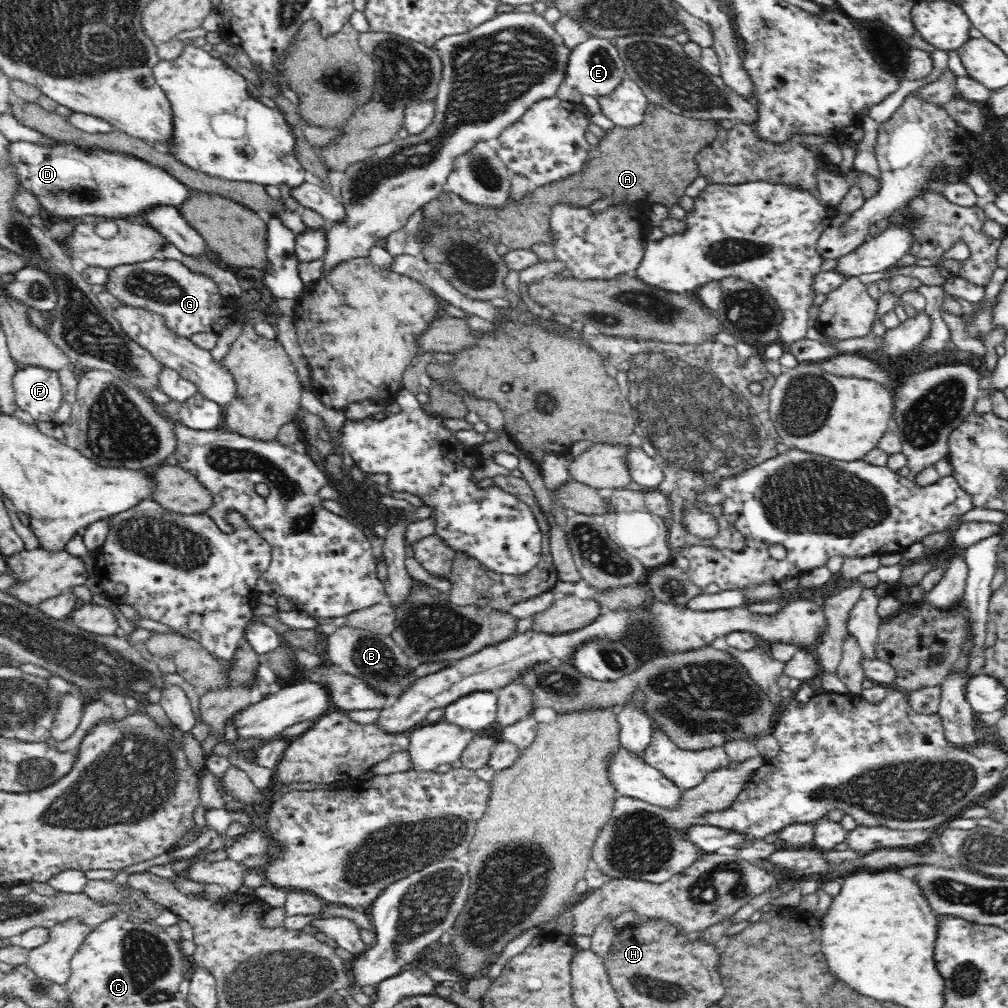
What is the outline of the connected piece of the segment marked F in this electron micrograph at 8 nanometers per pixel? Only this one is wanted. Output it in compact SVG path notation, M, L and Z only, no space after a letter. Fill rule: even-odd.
M25 365L16 371L12 386L20 410L28 412L34 420L57 423L54 416L57 416L57 410L61 405L62 385L59 381L59 374L55 370L41 366Z

